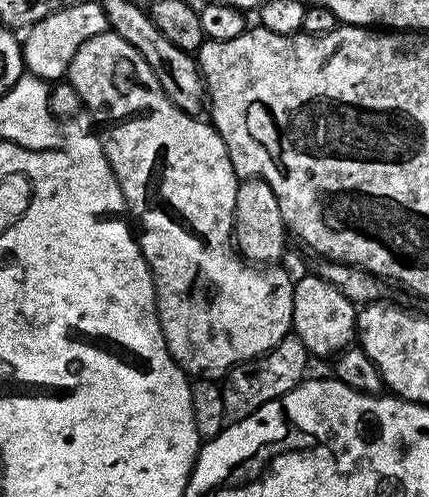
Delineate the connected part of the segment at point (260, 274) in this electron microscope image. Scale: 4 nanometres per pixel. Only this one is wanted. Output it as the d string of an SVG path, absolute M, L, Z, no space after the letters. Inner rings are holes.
M114 30L97 34L89 42L83 44L81 50L73 56L71 65L67 67L65 80L66 83L71 83L72 90L83 99L84 106L92 112L90 115L96 121L98 121L97 119L115 120L112 124L107 124L104 128L101 128L102 135L105 137L103 149L113 174L119 179L123 197L127 199L130 211L137 221L139 249L143 252L147 265L151 267L151 273L155 276L155 286L159 293L159 306L163 317L163 328L167 335L167 344L170 345L176 361L182 364L192 377L219 378L215 376L223 375L226 377L240 364L245 364L248 360L256 360L258 356L264 356L266 352L271 352L283 340L288 339L294 325L295 280L285 269L279 268L283 266L252 266L245 262L244 257L237 251L236 245L233 243L233 233L235 230L235 203L237 202L237 190L241 177L233 170L229 150L225 146L221 134L217 134L215 127L206 119L191 116L188 112L182 112L164 94L161 82L157 82L157 74L153 74L149 62L139 53L137 46L129 46L129 42L125 42L125 38L121 38L121 34L117 34Z

